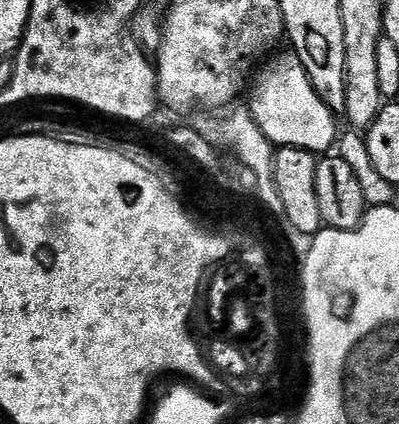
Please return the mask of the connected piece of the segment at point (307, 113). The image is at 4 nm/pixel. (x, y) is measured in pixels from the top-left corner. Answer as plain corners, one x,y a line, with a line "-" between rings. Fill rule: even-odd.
280,54
270,57
256,75
257,87
253,90
251,103
252,118
274,147
294,146
314,152
332,151
329,149
337,138
338,119
315,92
296,54

